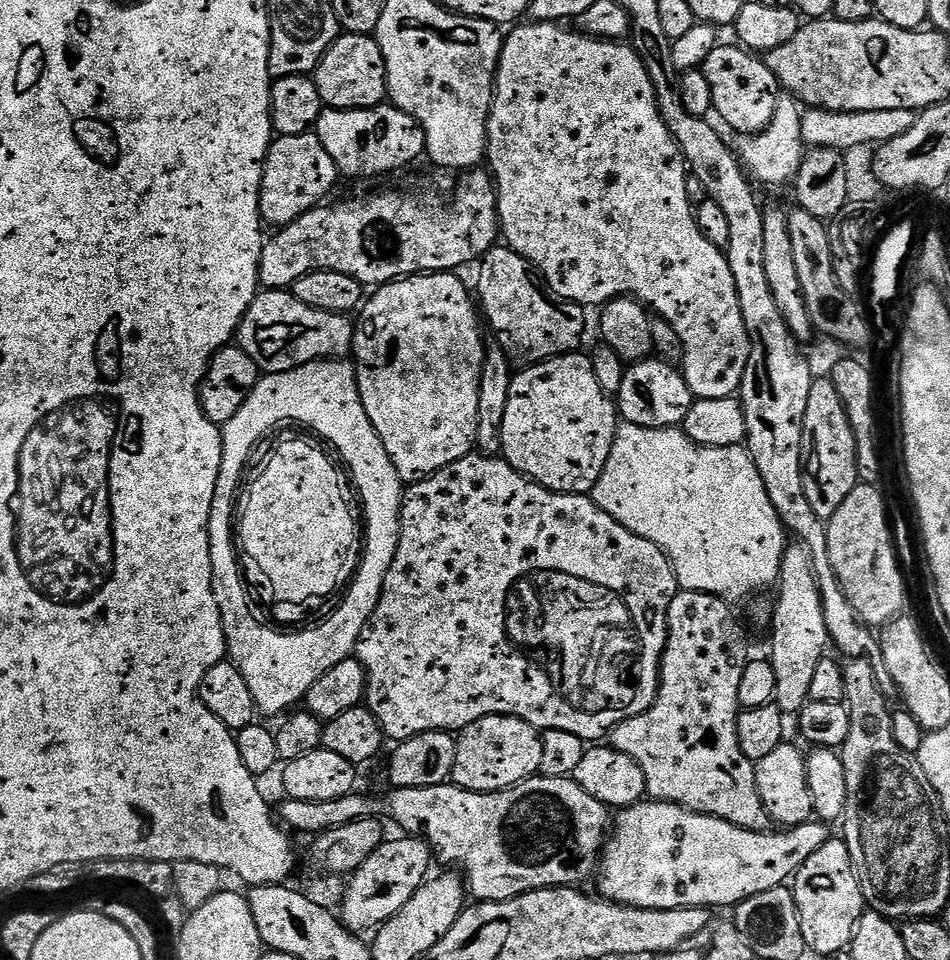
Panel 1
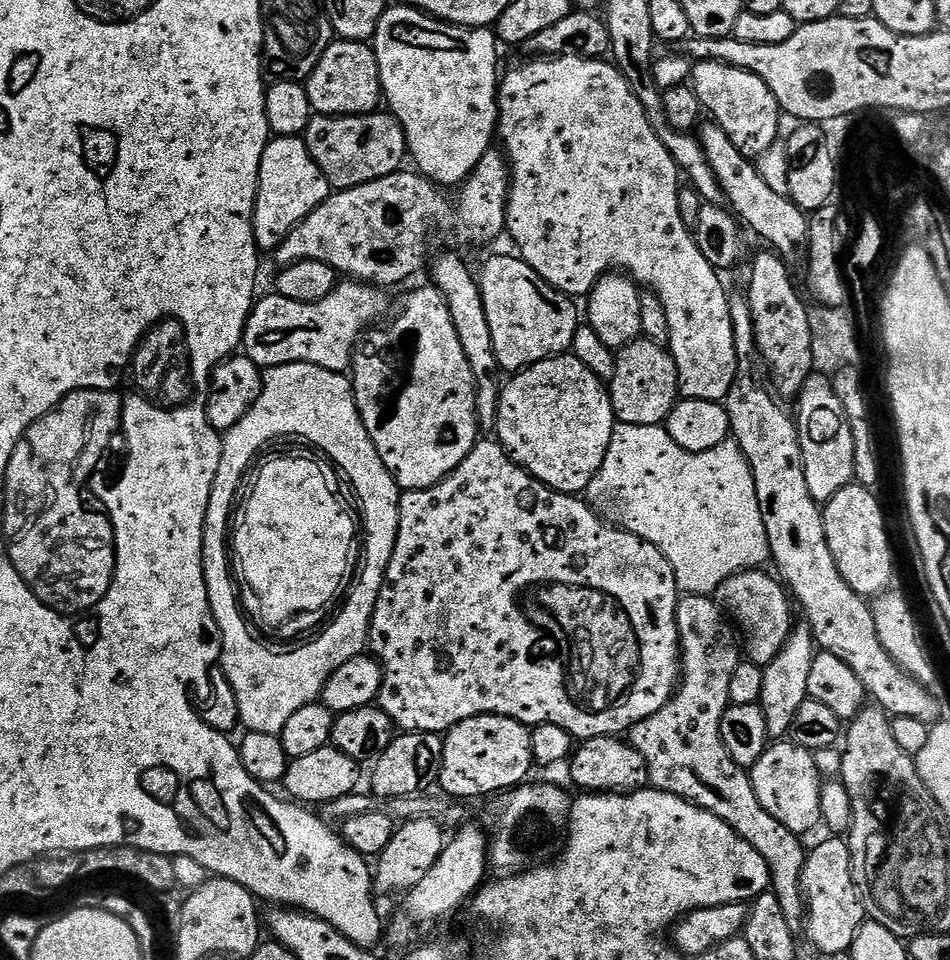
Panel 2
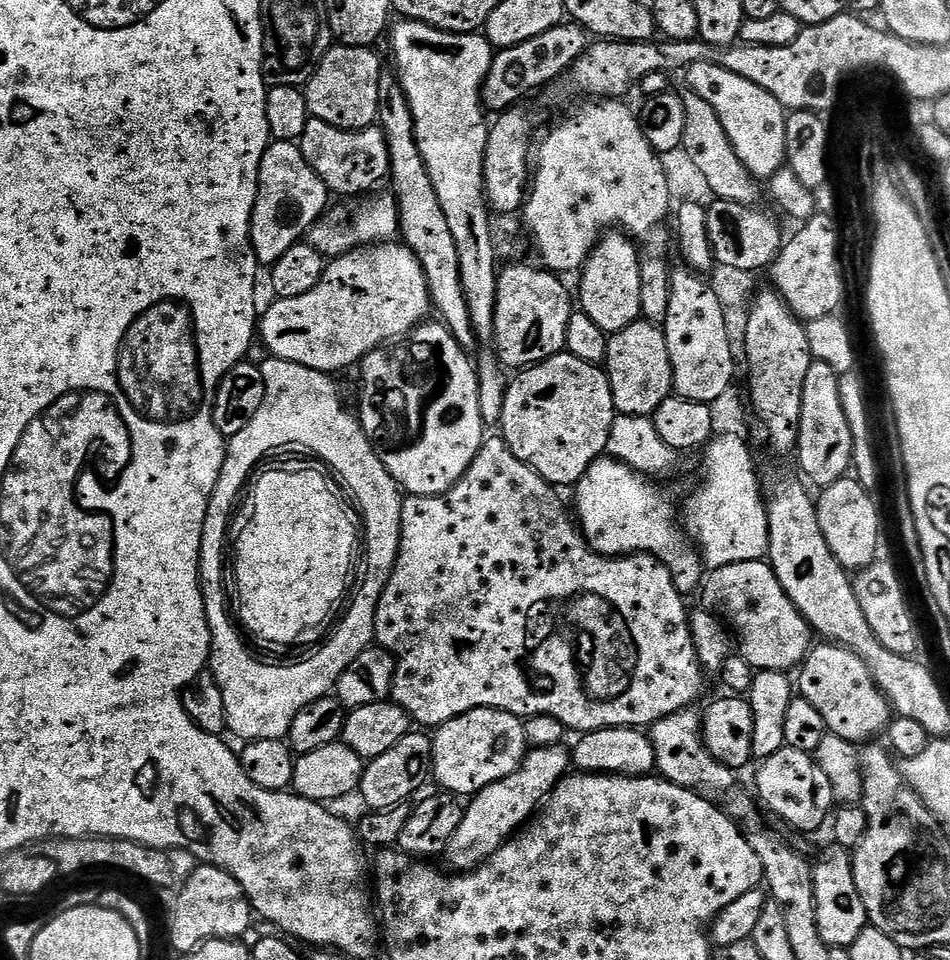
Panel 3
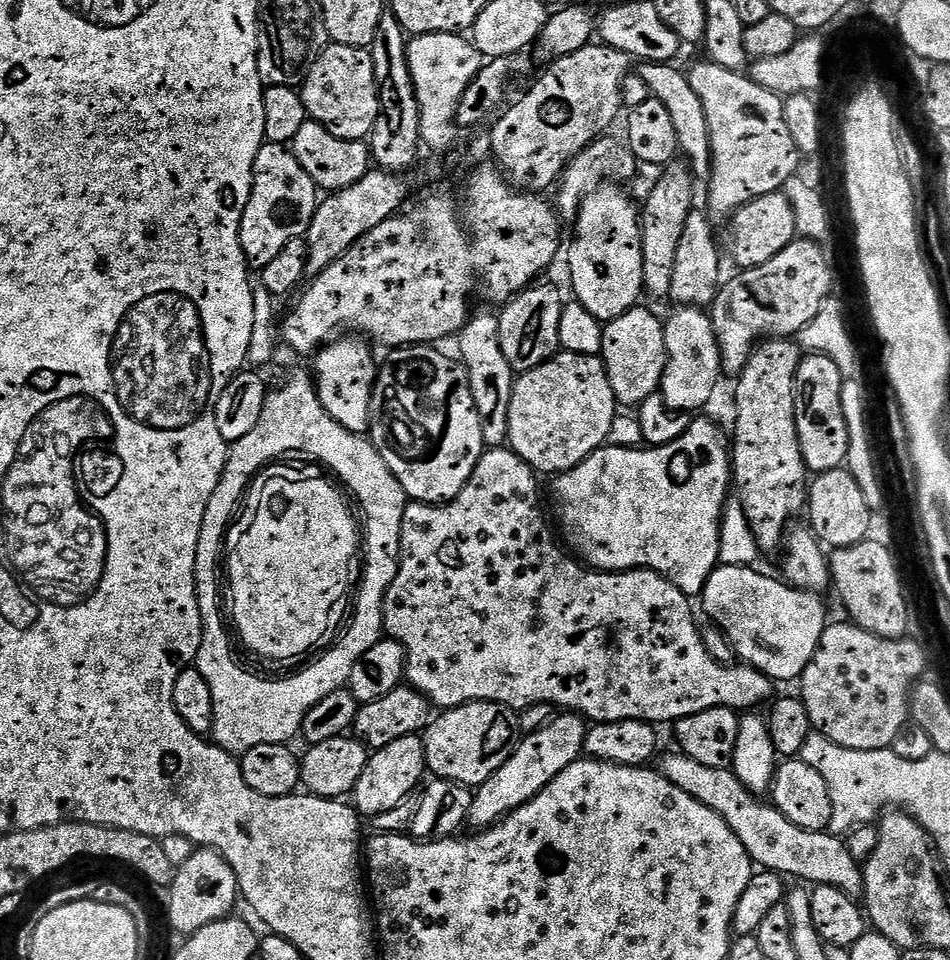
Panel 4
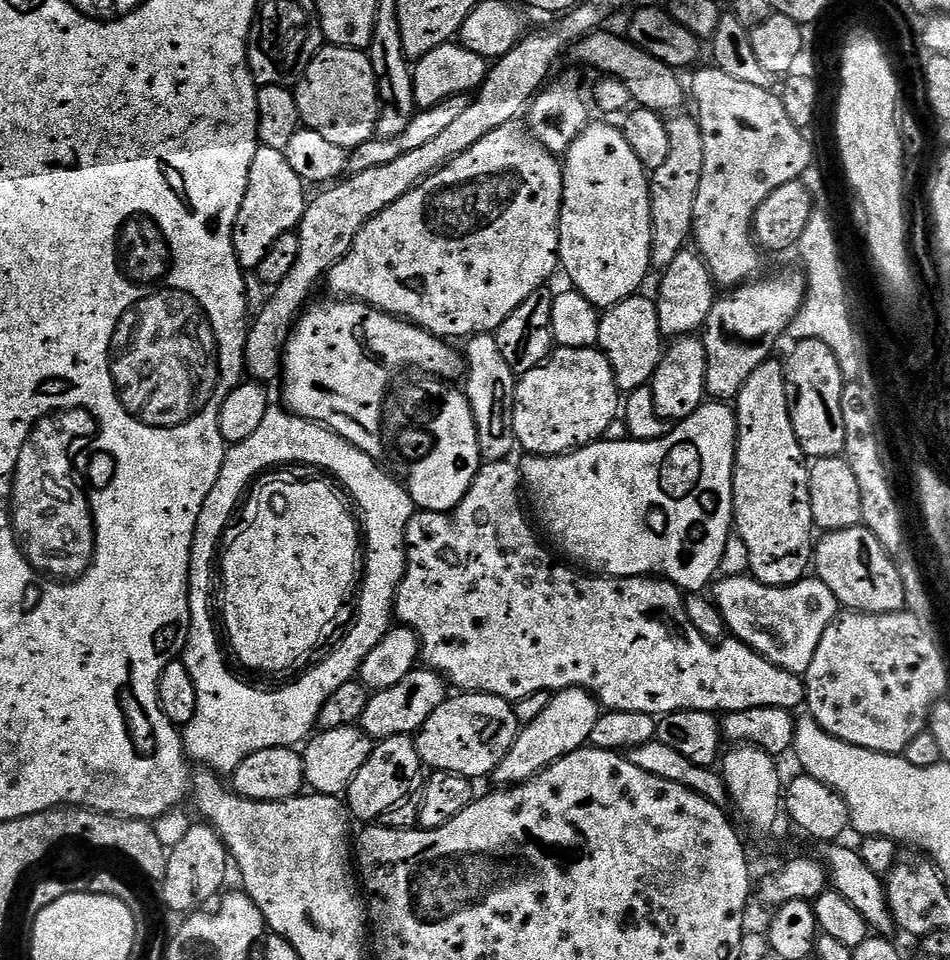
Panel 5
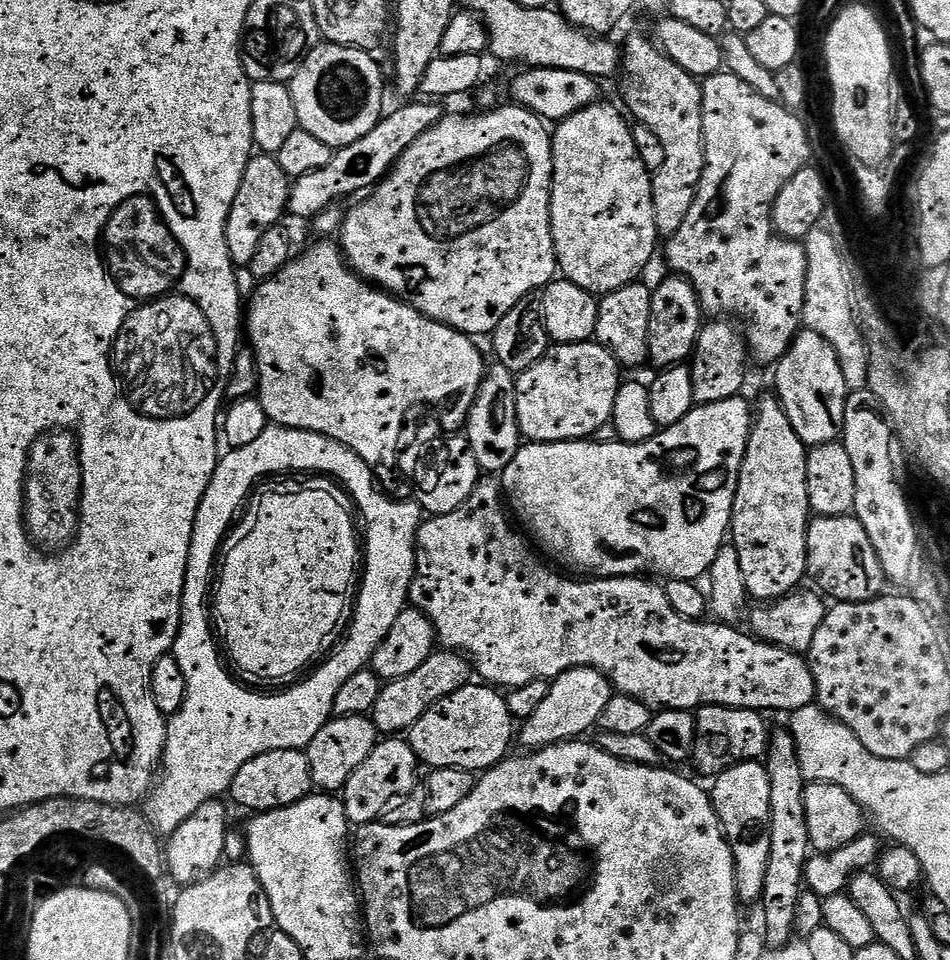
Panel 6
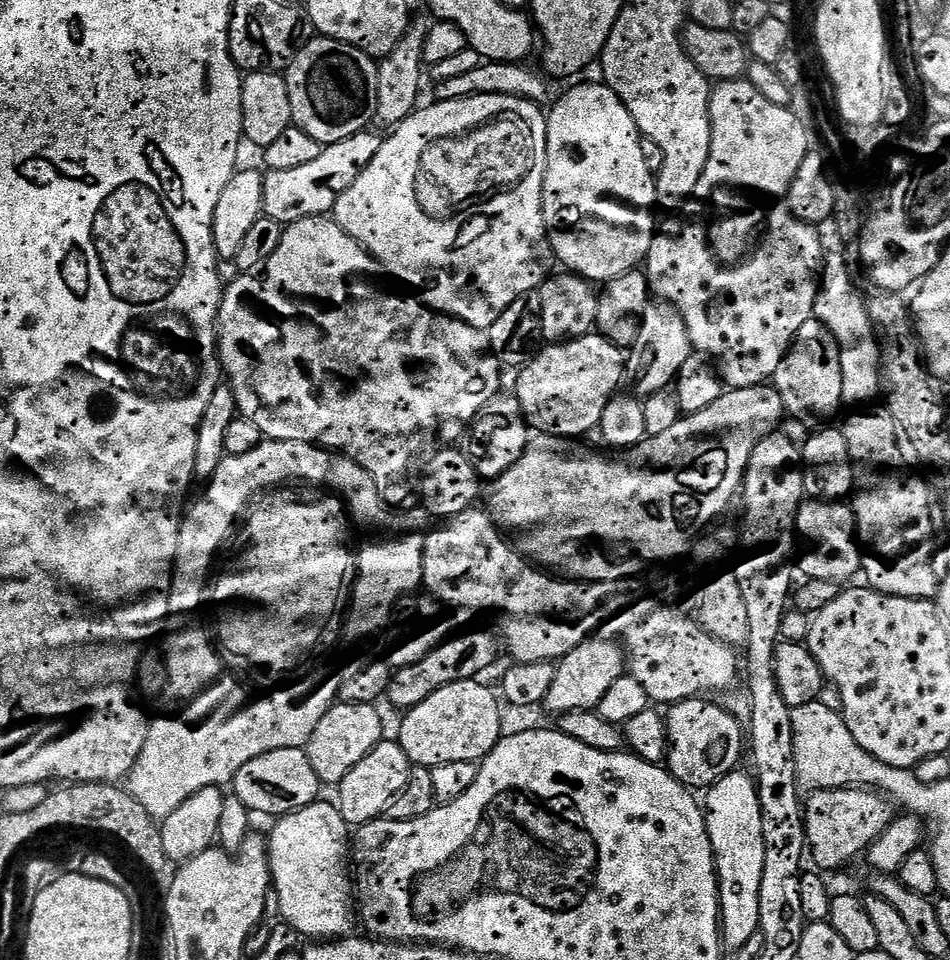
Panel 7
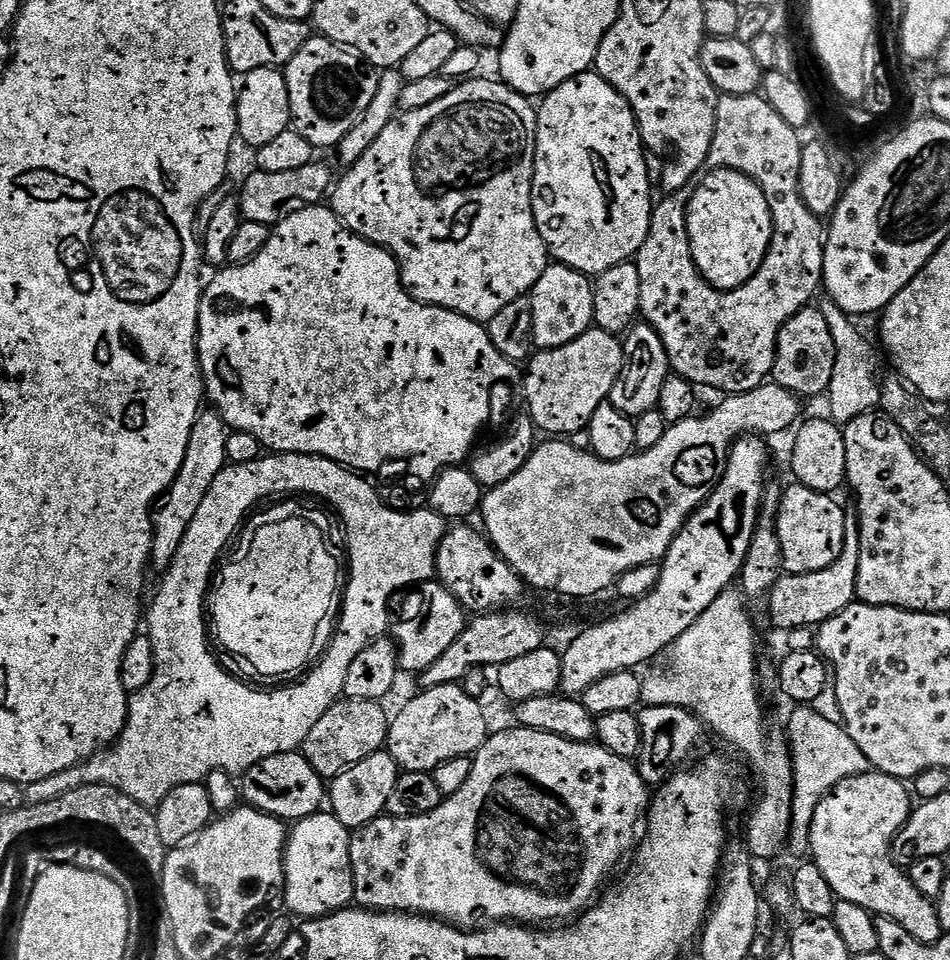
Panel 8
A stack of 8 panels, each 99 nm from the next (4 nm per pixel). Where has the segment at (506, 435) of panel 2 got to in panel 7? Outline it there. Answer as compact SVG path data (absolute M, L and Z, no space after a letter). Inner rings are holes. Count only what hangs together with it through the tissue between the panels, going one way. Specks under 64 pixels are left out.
M589 334L577 340L552 342L541 347L540 353L530 363L519 369L514 394L520 408L531 427L545 436L561 438L582 438L586 430L600 426L602 410L606 410L609 400L617 395L616 388L626 376L626 356L622 349L608 341L605 336Z

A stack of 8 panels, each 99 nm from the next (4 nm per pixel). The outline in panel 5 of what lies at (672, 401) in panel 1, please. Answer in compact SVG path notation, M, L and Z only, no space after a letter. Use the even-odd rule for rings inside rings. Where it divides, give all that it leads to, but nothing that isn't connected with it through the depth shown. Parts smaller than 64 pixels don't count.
M644 295L631 296L607 309L598 326L598 347L614 370L616 387L624 394L651 385L660 357L666 351L666 340L659 330L656 301L651 295Z

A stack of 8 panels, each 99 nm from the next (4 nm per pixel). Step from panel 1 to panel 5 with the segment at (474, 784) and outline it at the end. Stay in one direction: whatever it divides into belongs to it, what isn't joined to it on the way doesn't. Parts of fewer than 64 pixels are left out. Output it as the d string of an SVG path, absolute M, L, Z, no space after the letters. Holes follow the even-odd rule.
M466 692L449 695L442 706L426 718L414 739L425 769L453 772L469 778L487 777L498 762L506 758L521 727L516 721L515 707L509 701L485 692Z

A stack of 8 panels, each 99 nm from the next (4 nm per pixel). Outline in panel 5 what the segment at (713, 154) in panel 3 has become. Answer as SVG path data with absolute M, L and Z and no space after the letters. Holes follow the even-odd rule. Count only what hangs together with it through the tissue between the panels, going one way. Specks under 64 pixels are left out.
M597 30L588 36L583 36L574 45L576 60L588 68L597 68L600 74L612 76L630 90L633 101L639 107L649 108L659 114L676 114L681 111L686 100L686 84L679 80L677 69L671 68L666 62L658 62L646 50L642 50L628 39L627 35L615 36L609 30Z

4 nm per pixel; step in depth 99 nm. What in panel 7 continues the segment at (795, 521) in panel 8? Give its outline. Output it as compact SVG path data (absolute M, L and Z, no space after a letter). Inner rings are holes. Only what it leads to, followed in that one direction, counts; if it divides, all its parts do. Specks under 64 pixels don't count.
M805 499L796 515L796 534L802 551L798 572L808 580L821 580L837 586L847 585L862 572L862 545L856 530L856 514L844 502Z

